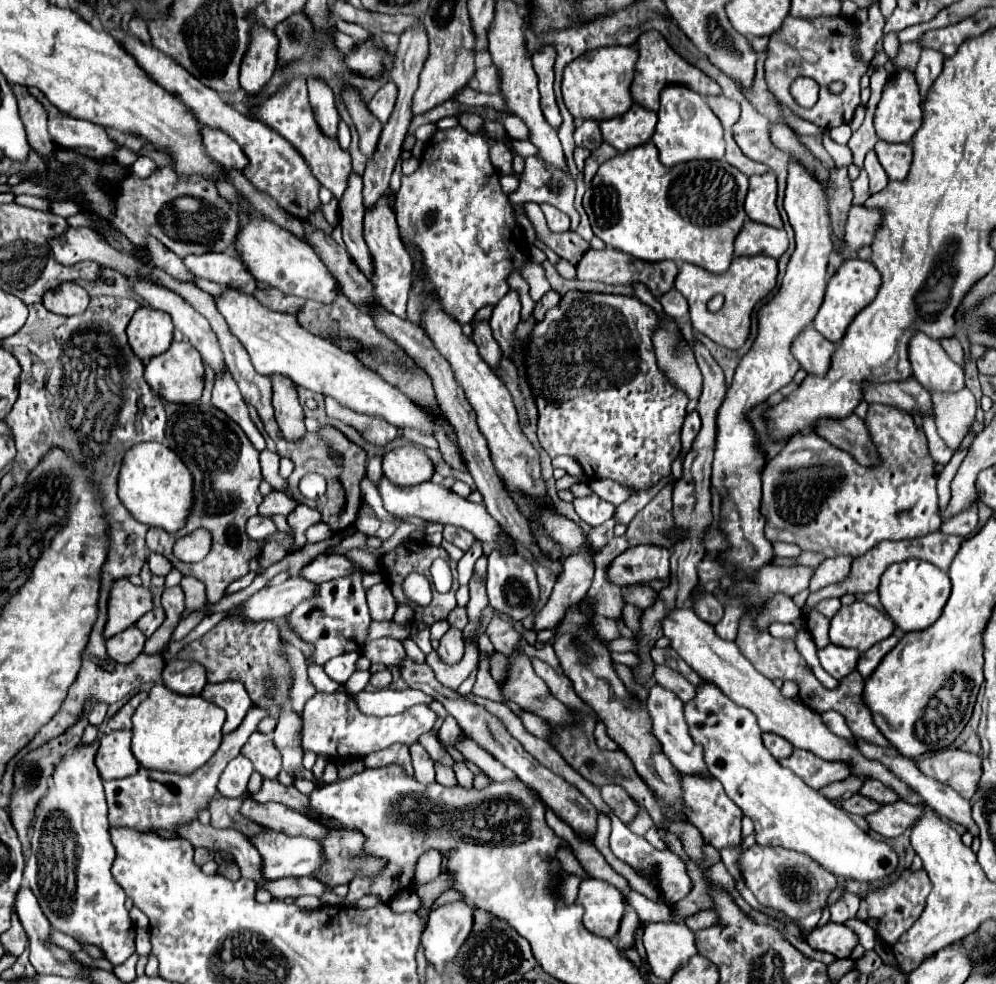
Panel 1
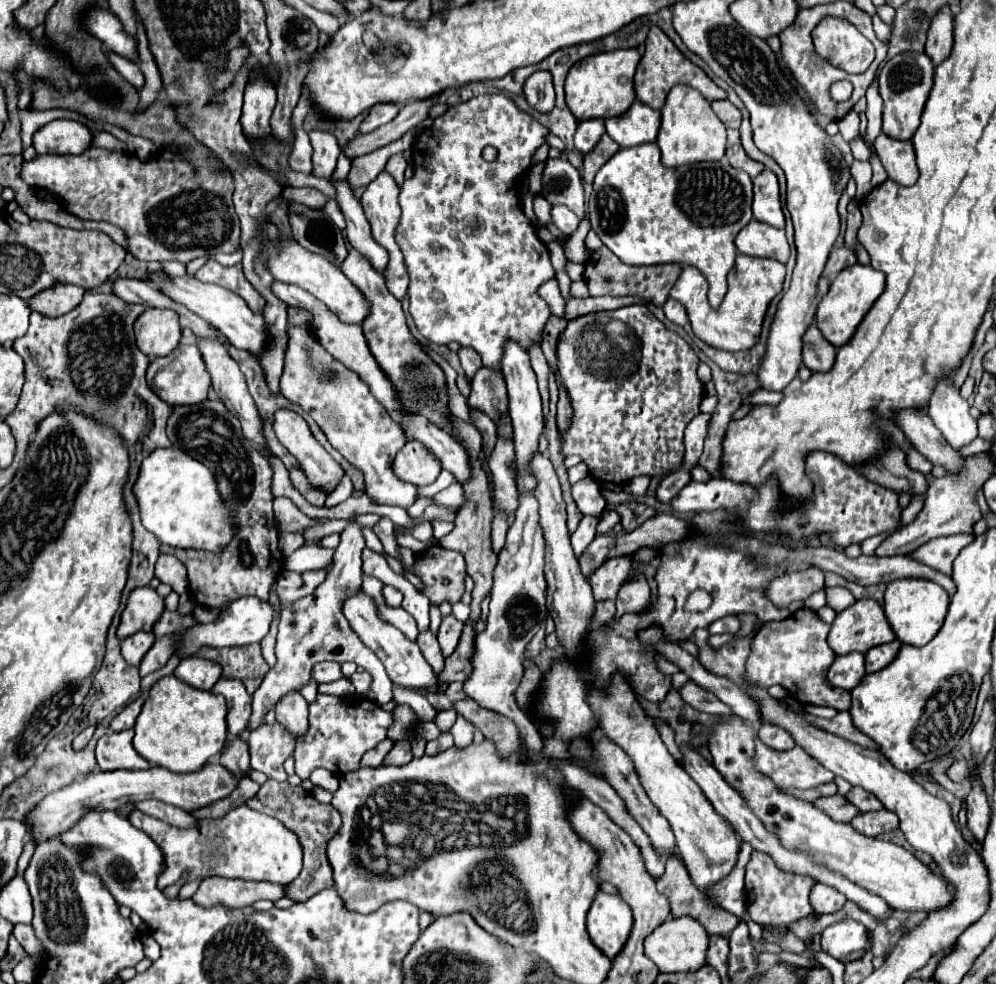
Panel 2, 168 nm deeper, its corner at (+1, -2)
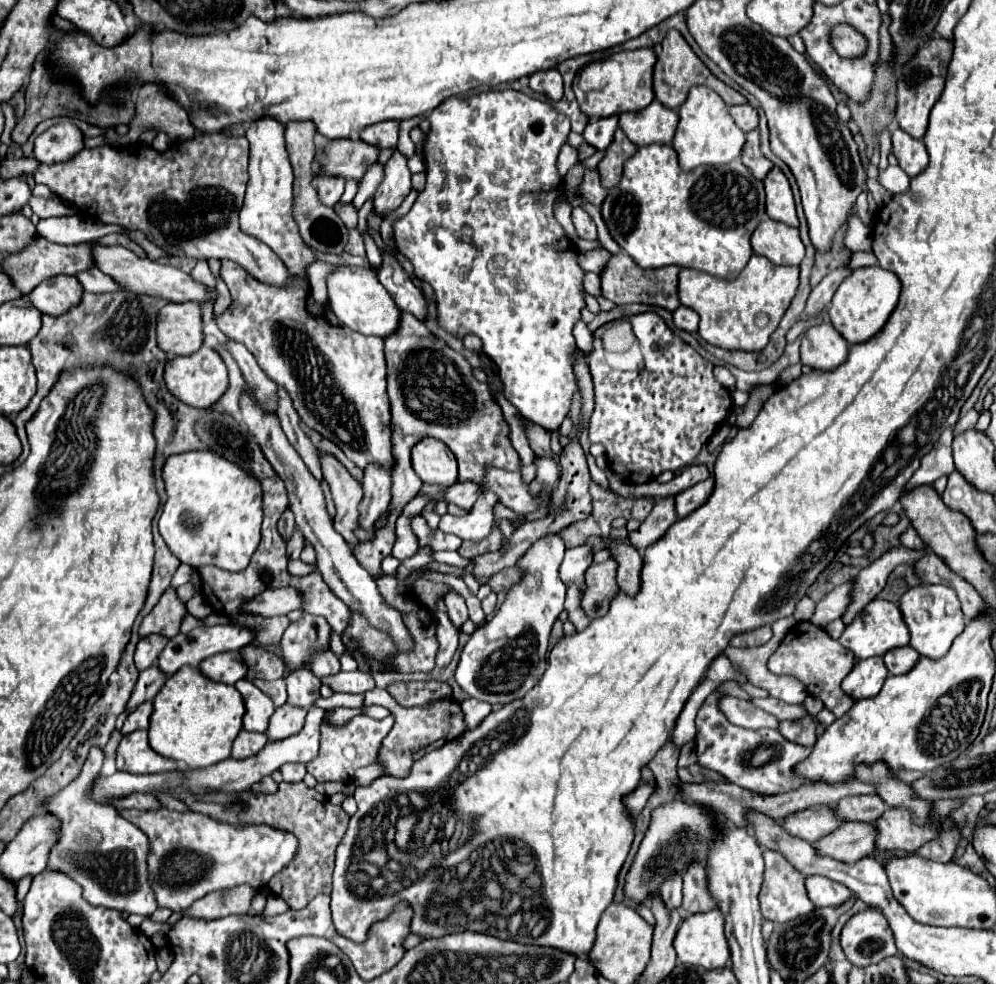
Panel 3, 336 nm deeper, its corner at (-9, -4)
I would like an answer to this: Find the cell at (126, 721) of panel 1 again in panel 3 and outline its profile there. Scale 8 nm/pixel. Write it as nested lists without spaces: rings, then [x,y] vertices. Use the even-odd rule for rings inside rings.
[[[144,702],[140,704],[124,722],[122,726],[122,734],[130,734],[134,730],[140,730],[140,728],[148,728],[148,720],[150,720],[150,714],[152,714],[152,702]]]

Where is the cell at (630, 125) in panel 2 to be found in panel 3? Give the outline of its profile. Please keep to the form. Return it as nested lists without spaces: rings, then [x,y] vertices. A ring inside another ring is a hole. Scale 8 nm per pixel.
[[[654,100],[648,108],[640,112],[620,114],[618,126],[628,136],[632,144],[670,144],[676,132],[678,114],[670,108],[664,108],[658,100]]]

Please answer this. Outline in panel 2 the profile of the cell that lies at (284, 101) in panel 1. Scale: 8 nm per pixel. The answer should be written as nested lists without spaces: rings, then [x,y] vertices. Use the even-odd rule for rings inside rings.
[[[336,182],[334,188],[338,190],[338,204],[342,208],[342,214],[348,222],[346,226],[346,236],[358,254],[362,254],[366,260],[370,260],[370,266],[378,272],[384,274],[386,264],[388,264],[388,252],[372,238],[370,232],[370,222],[364,216],[364,210],[360,202],[354,198],[354,192],[350,190],[348,182]]]

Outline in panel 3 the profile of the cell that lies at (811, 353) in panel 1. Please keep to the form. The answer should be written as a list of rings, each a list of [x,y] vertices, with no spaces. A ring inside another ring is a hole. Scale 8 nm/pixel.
[[[820,324],[806,330],[800,346],[800,360],[814,370],[836,370],[848,358],[848,342],[832,324]]]

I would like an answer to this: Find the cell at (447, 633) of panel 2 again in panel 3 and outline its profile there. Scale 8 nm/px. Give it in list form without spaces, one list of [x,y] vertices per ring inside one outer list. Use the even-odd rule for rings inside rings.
[[[448,592],[448,594],[444,596],[444,602],[446,602],[448,618],[450,618],[452,624],[460,630],[462,624],[468,620],[468,610],[466,610],[464,598],[462,598],[458,592]]]

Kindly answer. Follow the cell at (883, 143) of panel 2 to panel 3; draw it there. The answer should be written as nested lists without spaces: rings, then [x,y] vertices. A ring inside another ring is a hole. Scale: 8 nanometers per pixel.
[[[896,128],[892,132],[892,152],[898,160],[898,166],[912,178],[918,176],[928,166],[928,152],[922,140],[910,138],[904,130]]]

